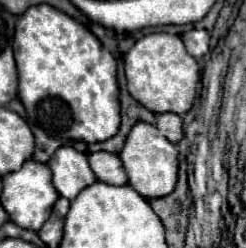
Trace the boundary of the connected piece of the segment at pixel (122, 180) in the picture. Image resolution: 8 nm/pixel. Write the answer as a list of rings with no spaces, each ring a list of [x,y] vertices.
[[[92,152],[92,154],[88,154],[88,162],[90,162],[90,168],[94,170],[98,180],[112,184],[112,186],[128,184],[128,176],[124,172],[124,166],[122,166],[118,154]]]

